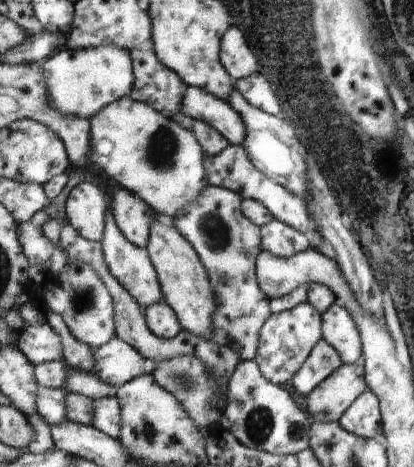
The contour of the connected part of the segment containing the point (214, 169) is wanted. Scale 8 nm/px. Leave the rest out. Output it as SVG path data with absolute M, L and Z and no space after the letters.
M229 144L222 153L216 156L206 156L204 166L210 186L223 186L228 190L239 193L244 199L254 199L261 202L273 214L276 220L301 232L308 239L310 248L334 260L335 252L333 246L328 241L325 241L315 229L306 200L300 195L292 194L287 187L280 186L280 183L269 179L267 175L256 168L251 159L248 158L247 151L243 149L242 145Z

